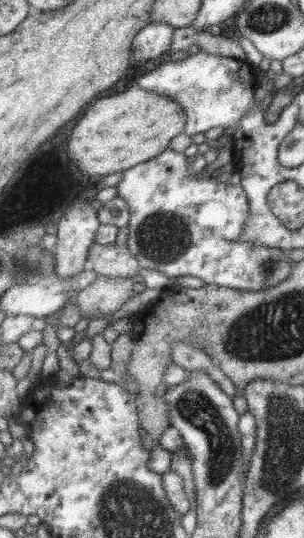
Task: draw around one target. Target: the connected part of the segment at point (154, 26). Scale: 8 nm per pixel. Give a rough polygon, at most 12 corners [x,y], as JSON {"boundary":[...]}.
{"boundary":[[149,22],[132,38],[130,60],[165,56],[174,28]]}

